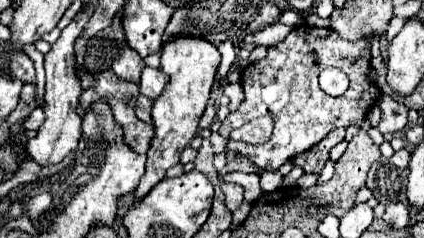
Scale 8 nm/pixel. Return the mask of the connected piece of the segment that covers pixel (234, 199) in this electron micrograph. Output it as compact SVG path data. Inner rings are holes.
M222 182L222 190L226 194L226 204L228 204L228 210L236 210L242 200L244 200L244 190L240 184L228 184L228 182Z

